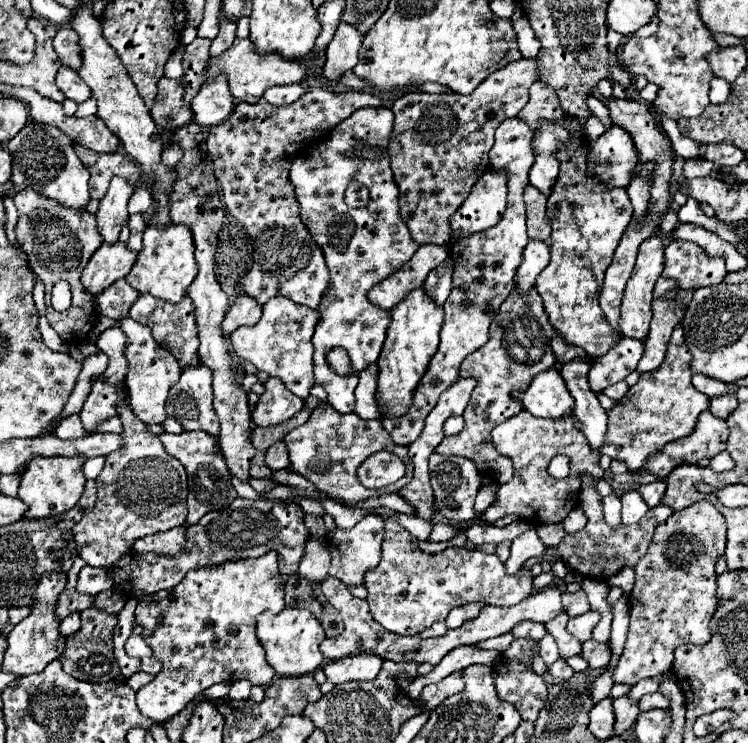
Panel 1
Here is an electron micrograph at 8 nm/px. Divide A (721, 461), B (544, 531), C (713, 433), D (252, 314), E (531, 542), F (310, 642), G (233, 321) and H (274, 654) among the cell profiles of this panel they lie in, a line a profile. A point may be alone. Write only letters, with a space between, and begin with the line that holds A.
A
B
C
D G
E
F H

